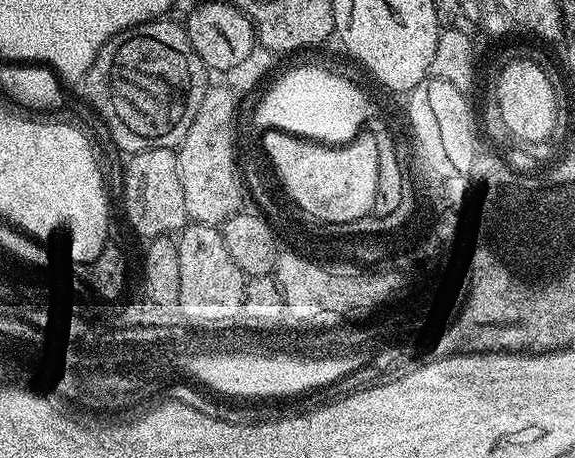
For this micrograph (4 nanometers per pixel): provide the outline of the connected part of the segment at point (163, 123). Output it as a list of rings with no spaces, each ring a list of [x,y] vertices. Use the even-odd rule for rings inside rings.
[[[152,20],[150,22],[142,22],[140,26],[130,26],[129,29],[122,30],[119,34],[114,34],[97,52],[97,56],[93,60],[89,72],[84,76],[81,83],[81,89],[87,93],[87,98],[91,101],[92,108],[103,117],[103,122],[107,125],[107,130],[111,133],[112,140],[124,150],[124,155],[127,156],[136,154],[142,150],[152,150],[153,148],[165,148],[169,150],[179,147],[185,140],[187,133],[191,131],[193,120],[201,108],[201,102],[205,99],[209,69],[205,63],[202,62],[197,52],[194,51],[186,29],[184,29],[180,23],[178,26],[175,22],[167,21],[168,20]]]

